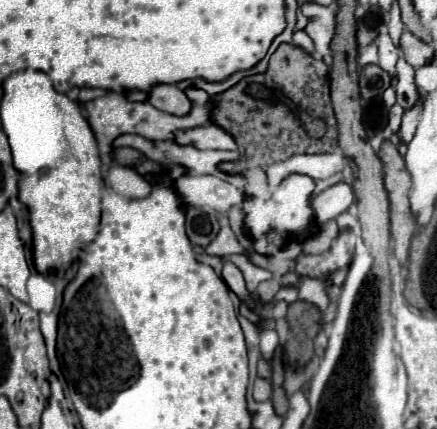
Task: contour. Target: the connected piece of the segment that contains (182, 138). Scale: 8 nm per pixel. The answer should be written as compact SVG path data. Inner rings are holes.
M208 123L208 127L176 131L174 141L178 145L190 143L196 149L236 149L232 135L228 135L226 131L220 131L220 127L216 127L214 123Z

